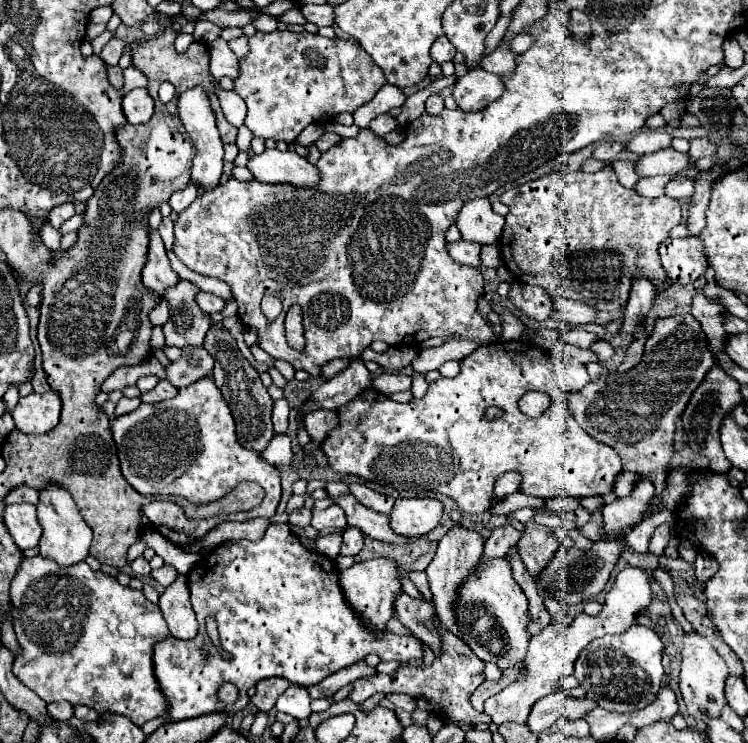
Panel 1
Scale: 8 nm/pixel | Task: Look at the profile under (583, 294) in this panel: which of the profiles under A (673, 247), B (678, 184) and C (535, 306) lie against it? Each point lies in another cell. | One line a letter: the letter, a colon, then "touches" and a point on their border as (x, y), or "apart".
A: touches (661, 260)
B: touches (671, 197)
C: touches (535, 285)

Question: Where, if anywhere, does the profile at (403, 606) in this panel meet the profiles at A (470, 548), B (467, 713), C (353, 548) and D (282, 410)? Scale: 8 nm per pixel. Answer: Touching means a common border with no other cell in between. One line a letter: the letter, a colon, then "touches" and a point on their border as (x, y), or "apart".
A: touches (435, 610)
B: touches (440, 643)
C: apart
D: apart

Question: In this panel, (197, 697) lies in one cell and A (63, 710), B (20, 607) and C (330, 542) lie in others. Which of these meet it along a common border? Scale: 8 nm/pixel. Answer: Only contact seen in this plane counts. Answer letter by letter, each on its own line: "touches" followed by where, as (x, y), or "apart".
A: apart
B: touches (155, 674)
C: touches (325, 555)

